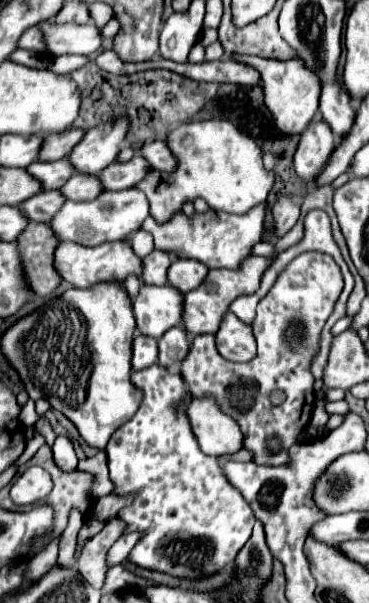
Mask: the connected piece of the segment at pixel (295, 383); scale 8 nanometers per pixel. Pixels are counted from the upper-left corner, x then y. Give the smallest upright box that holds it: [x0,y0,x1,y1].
[181,252,343,464]

